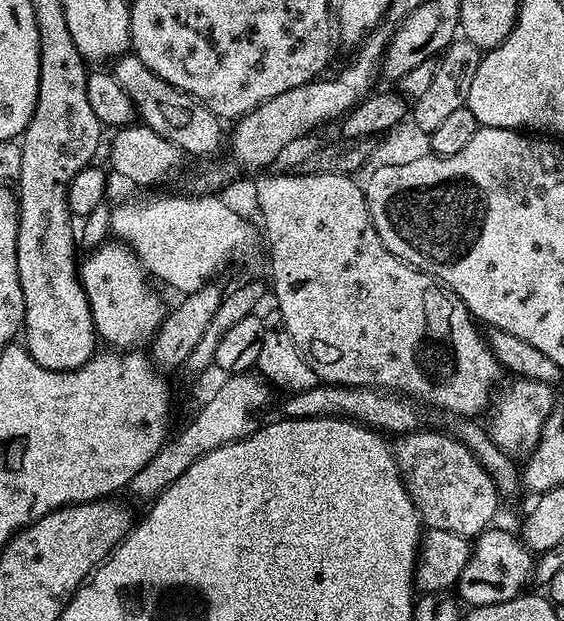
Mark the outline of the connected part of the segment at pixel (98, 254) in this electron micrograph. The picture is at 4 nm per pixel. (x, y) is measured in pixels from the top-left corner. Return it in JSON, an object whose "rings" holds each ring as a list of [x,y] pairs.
{"rings":[[[109,240],[102,246],[97,246],[91,251],[92,254],[88,259],[81,261],[78,266],[80,283],[88,303],[92,309],[92,319],[96,325],[97,335],[101,339],[108,341],[107,345],[112,348],[140,348],[149,340],[156,337],[156,332],[166,317],[166,306],[160,299],[160,294],[151,286],[149,275],[146,273],[144,266],[136,258],[136,254],[129,246],[125,246],[119,240]]]}

